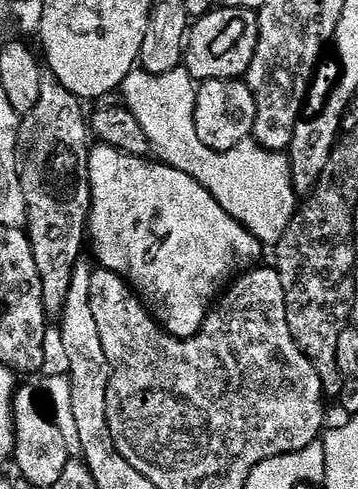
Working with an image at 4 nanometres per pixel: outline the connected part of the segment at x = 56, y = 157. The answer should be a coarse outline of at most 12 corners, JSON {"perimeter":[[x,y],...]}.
{"perimeter":[[43,73],[18,183],[47,315],[61,315],[90,217],[83,103]]}

